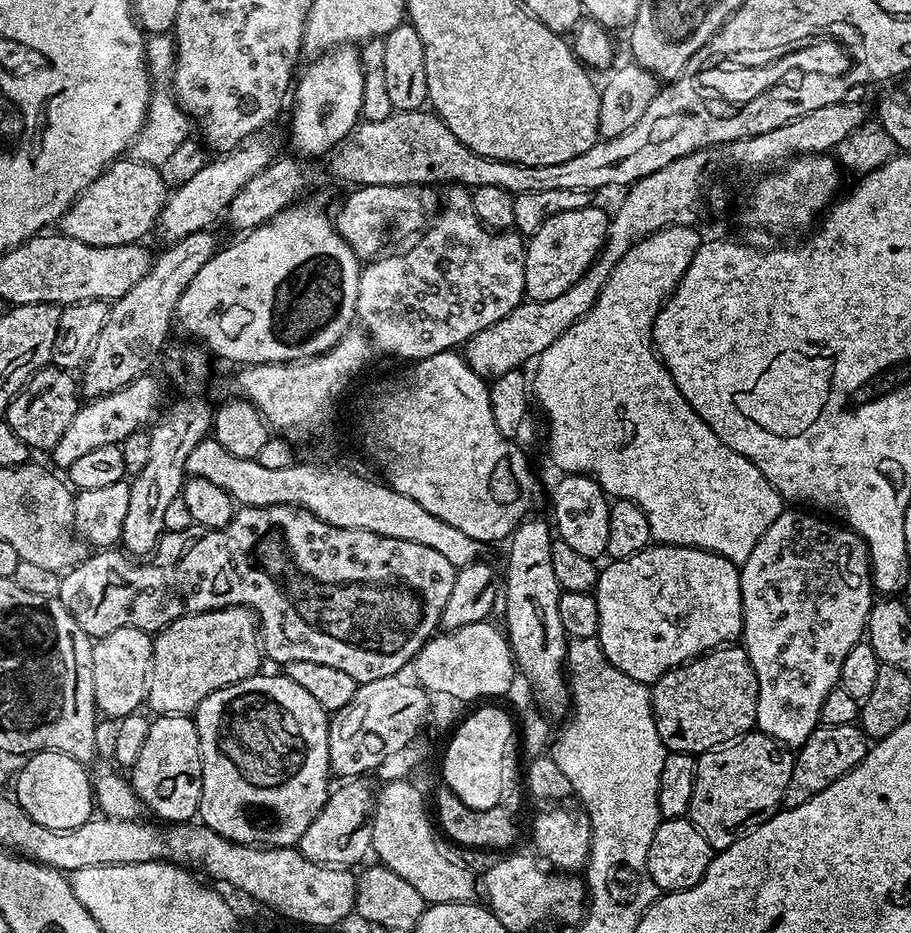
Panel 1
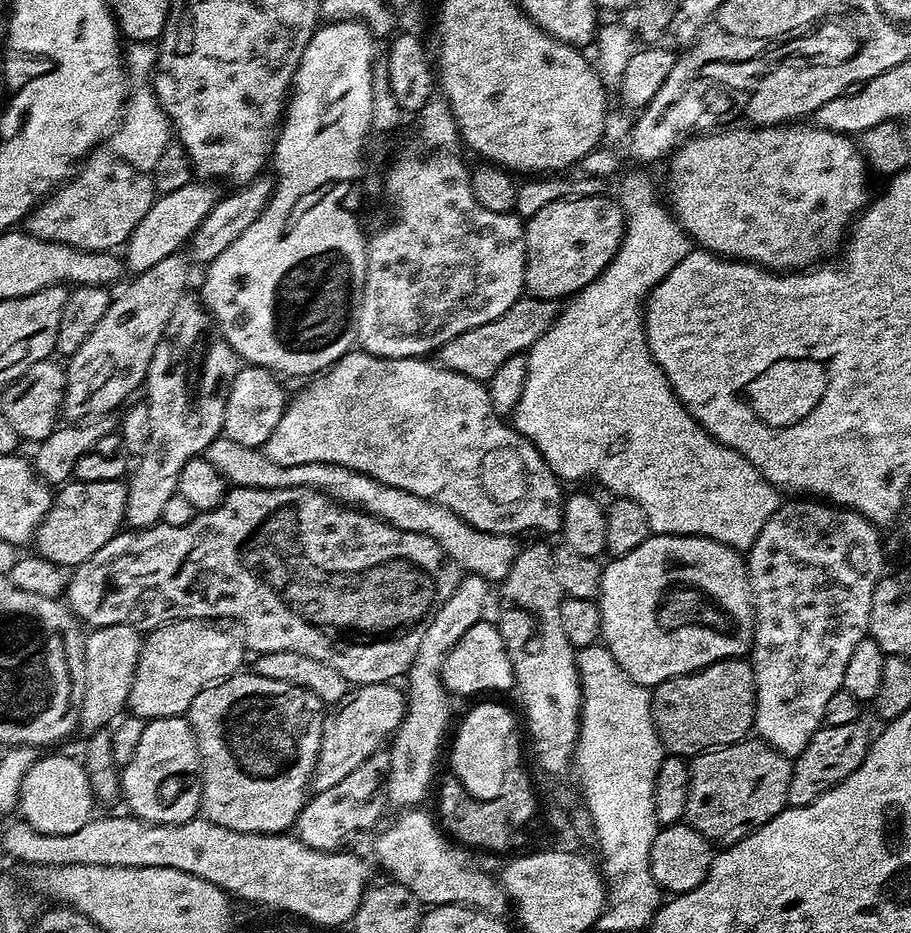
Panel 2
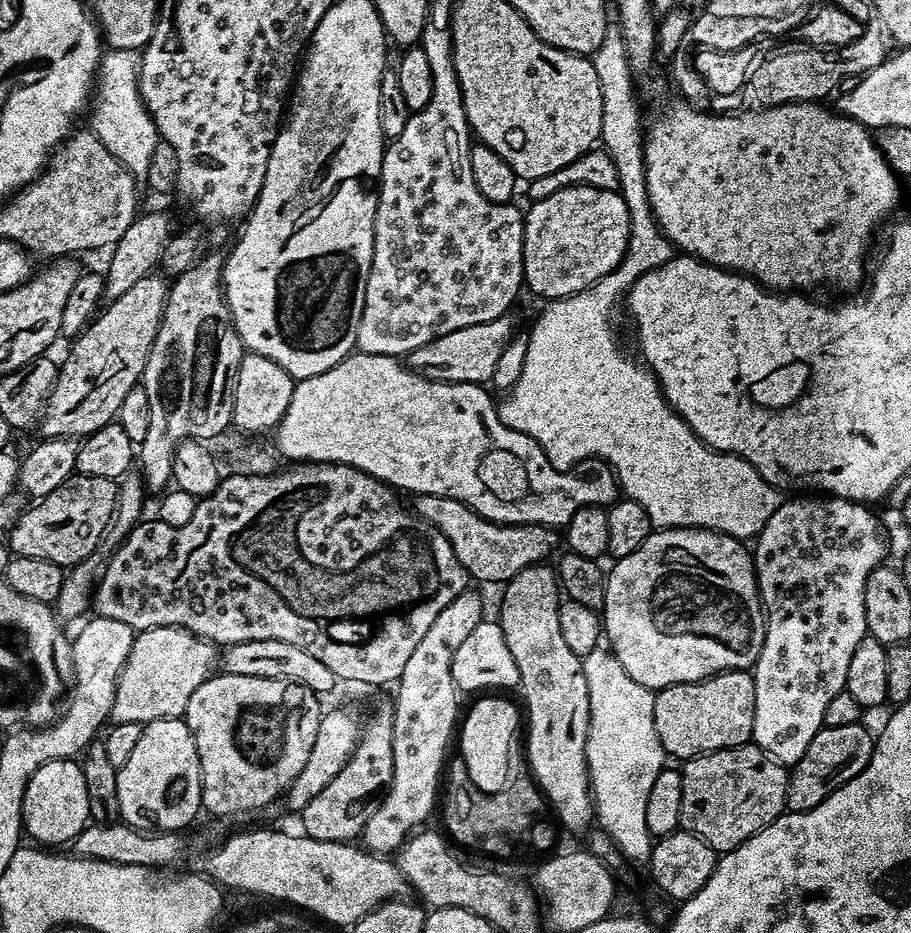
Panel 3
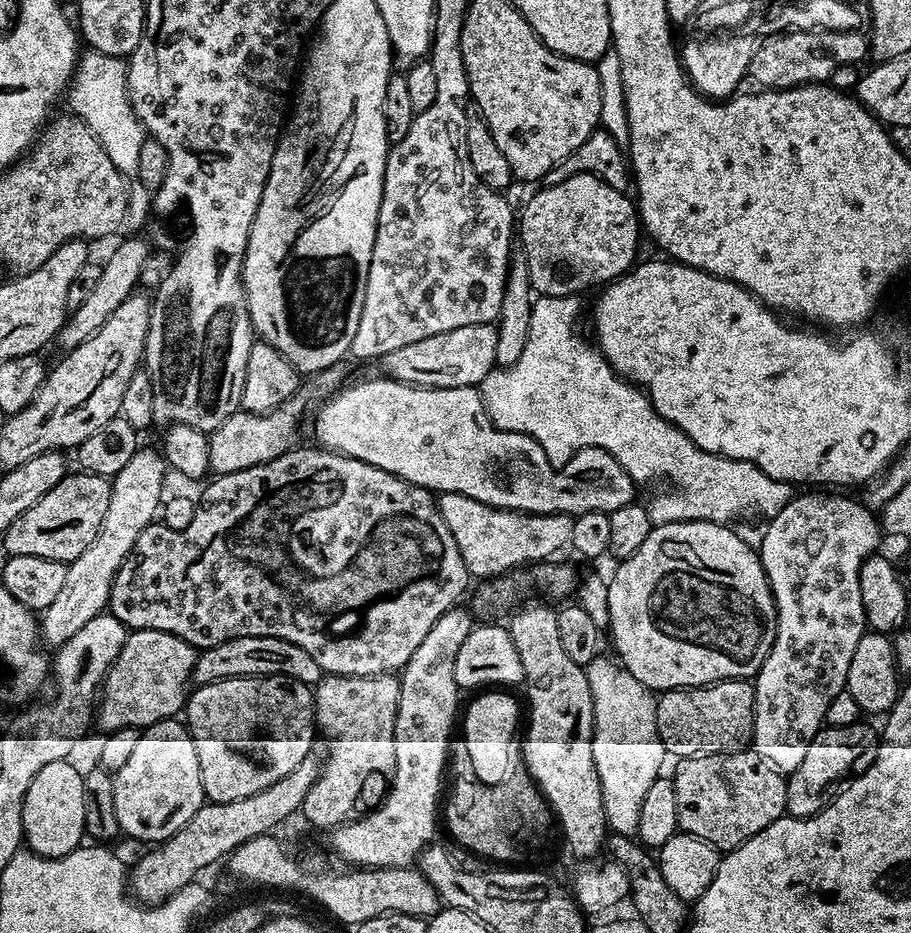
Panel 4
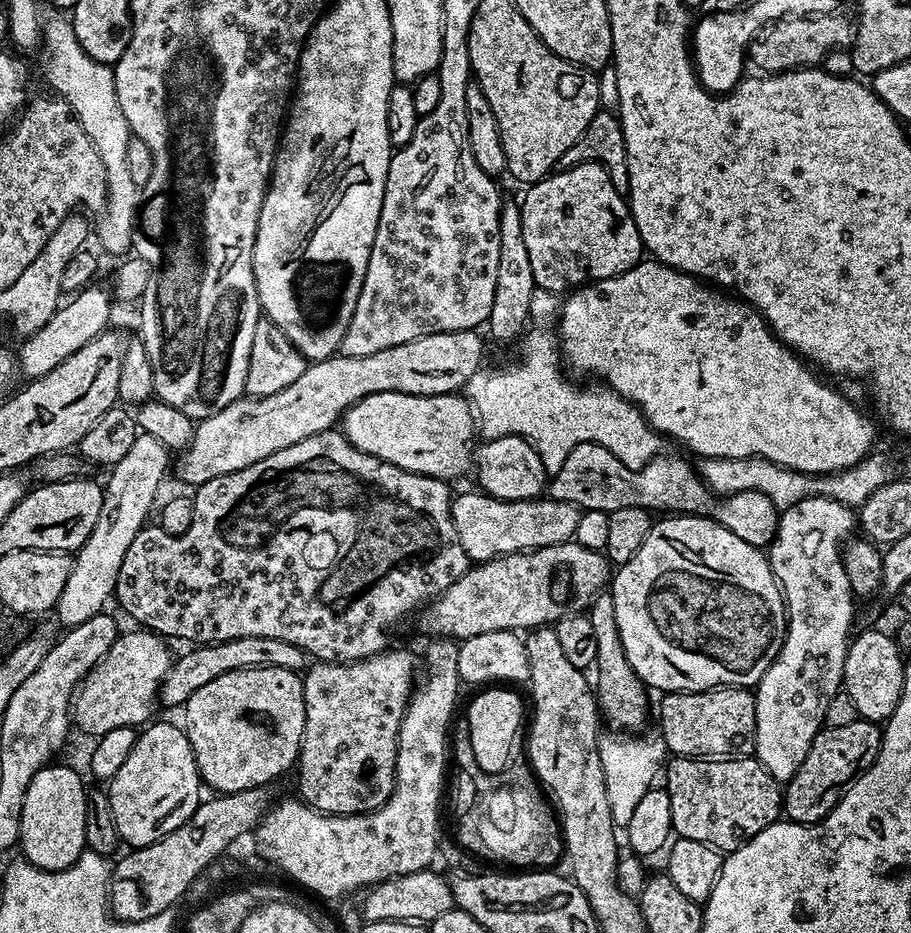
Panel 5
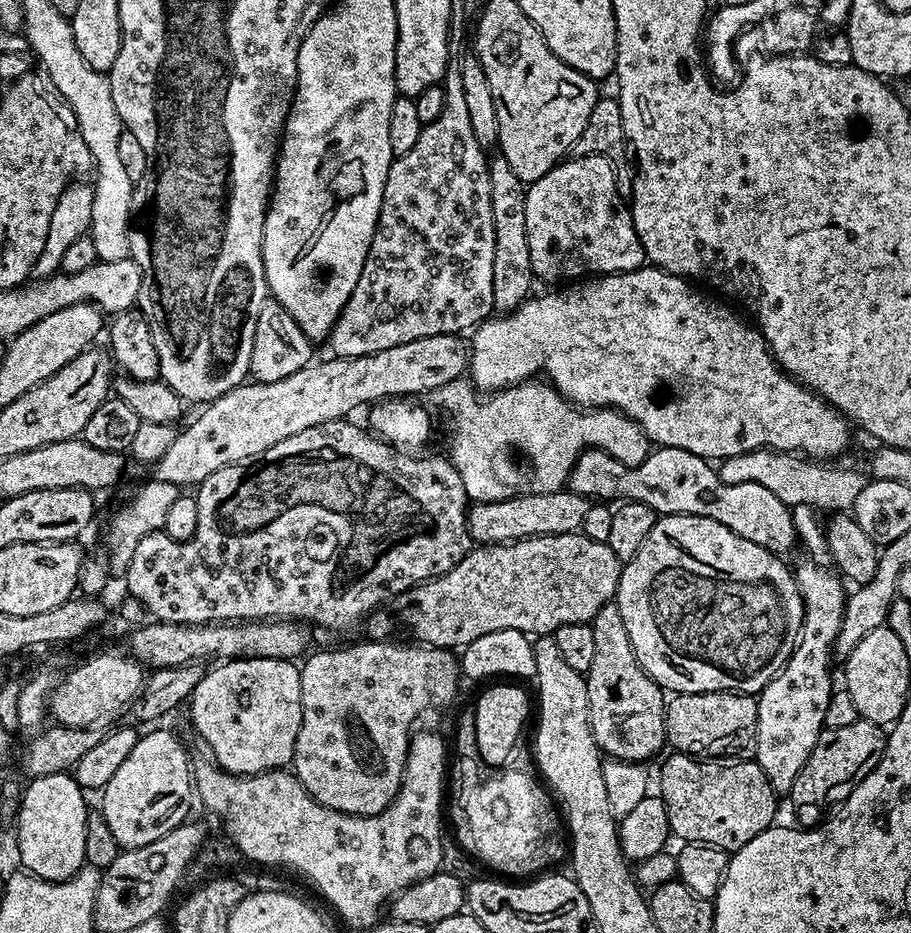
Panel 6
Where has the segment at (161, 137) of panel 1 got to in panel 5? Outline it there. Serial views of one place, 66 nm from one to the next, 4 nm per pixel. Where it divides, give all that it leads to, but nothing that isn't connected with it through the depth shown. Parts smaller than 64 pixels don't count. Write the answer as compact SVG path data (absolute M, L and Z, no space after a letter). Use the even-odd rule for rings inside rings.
M56 10L49 11L43 17L43 48L48 55L48 84L52 87L49 89L72 107L82 130L86 130L90 142L94 142L94 150L98 150L102 166L106 166L108 203L99 217L100 244L110 255L123 257L133 251L132 233L138 227L138 209L142 201L141 193L134 186L126 163L126 146L132 141L133 135L128 131L126 114L122 114L122 106L118 106L114 71L109 65L90 58L90 54L82 50L72 29L71 19Z

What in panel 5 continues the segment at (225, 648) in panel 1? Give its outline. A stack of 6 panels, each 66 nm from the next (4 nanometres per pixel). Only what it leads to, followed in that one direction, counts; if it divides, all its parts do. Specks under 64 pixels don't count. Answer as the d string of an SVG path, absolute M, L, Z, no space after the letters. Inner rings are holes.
M147 630L135 631L117 635L110 651L90 669L74 693L71 719L91 738L105 736L115 728L144 726L153 719L152 707L157 707L160 686L172 669L174 652L168 649L165 637Z

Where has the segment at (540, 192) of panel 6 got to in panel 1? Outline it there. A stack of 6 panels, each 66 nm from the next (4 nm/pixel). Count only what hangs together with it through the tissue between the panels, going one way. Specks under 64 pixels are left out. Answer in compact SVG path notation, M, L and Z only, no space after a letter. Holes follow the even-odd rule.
M589 206L578 210L566 210L562 214L554 214L538 226L534 235L527 237L526 255L524 258L524 294L528 300L549 300L558 298L558 294L566 294L578 278L586 274L586 270L596 261L604 244L608 240L609 213L603 212L600 208Z

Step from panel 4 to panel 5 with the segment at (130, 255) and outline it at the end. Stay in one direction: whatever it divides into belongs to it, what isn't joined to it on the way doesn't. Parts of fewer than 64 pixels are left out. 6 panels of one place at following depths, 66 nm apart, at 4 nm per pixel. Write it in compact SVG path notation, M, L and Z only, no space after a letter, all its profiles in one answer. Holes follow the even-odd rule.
M98 284L89 285L83 291L65 299L50 318L50 322L46 322L42 330L38 330L21 343L24 345L18 348L19 371L23 375L25 372L25 377L28 378L46 374L54 370L54 366L66 362L70 354L77 353L87 342L100 336L109 327L108 320L112 312L110 300L112 301L111 293L98 287Z

